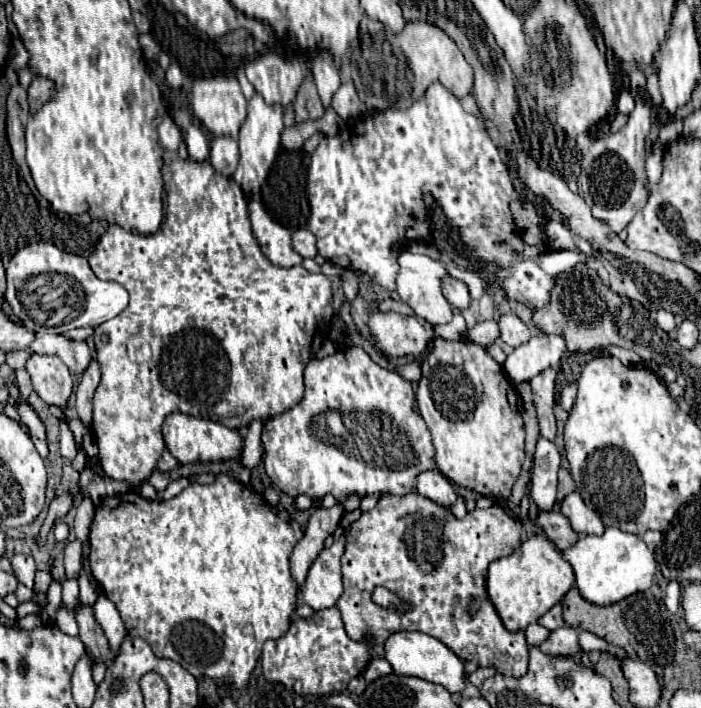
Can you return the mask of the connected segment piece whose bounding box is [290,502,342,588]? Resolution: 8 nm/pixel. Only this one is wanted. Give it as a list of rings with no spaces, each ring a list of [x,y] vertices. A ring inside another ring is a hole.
[[[340,502],[334,508],[316,508],[316,512],[310,516],[304,530],[304,538],[294,546],[290,554],[290,570],[298,588],[302,588],[310,564],[322,552],[324,540],[330,534],[334,534],[340,520],[342,520]]]

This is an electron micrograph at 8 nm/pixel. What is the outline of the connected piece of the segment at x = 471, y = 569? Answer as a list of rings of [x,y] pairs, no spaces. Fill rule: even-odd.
[[[412,492],[408,496],[382,496],[372,510],[352,522],[350,548],[344,548],[340,560],[344,594],[338,600],[338,608],[352,640],[364,642],[364,634],[372,634],[376,644],[370,646],[364,642],[372,658],[382,656],[382,644],[390,634],[416,630],[440,640],[464,662],[472,660],[478,666],[492,666],[500,674],[514,678],[522,678],[528,672],[524,632],[512,634],[502,626],[484,588],[484,574],[494,556],[510,556],[520,546],[522,524],[510,518],[500,506],[482,510],[482,516],[478,510],[458,520],[450,510]],[[480,518],[482,522],[496,522],[496,550],[494,532],[488,532],[488,536],[484,532],[480,536],[480,530],[476,532],[474,522],[480,522]],[[420,544],[424,544],[424,554]],[[376,586],[384,586],[406,600],[408,612],[374,604],[370,592]]]

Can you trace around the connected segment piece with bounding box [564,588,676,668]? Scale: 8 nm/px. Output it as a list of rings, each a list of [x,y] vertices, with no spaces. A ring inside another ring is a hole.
[[[570,588],[564,600],[564,622],[572,628],[594,632],[612,646],[620,646],[624,650],[632,648],[640,660],[652,662],[652,666],[664,668],[674,660],[676,640],[670,626],[670,614],[664,606],[664,598],[656,598],[650,590],[648,590],[648,600],[644,592],[638,592],[610,606],[596,606],[586,602],[576,588]]]

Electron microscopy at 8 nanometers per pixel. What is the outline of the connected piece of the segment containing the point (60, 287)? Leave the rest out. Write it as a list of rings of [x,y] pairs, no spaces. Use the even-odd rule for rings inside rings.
[[[46,242],[26,244],[18,250],[6,268],[6,278],[6,300],[22,324],[32,332],[66,334],[78,326],[96,328],[128,306],[128,292],[124,286],[100,280],[86,258],[68,254]]]

